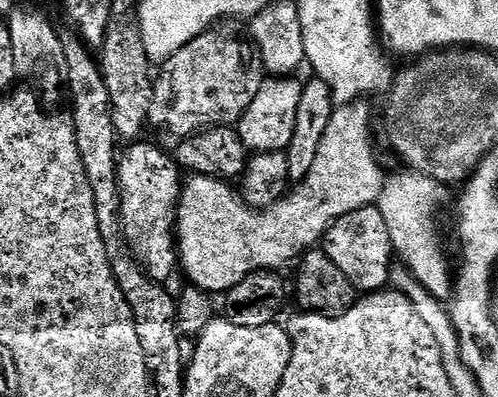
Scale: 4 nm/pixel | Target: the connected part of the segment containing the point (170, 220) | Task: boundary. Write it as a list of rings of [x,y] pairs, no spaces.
[[[135,141],[130,144],[127,155],[120,154],[119,194],[122,195],[119,219],[127,234],[127,244],[137,249],[144,271],[157,283],[166,284],[167,278],[177,271],[177,212],[181,168],[159,147],[151,143]]]

